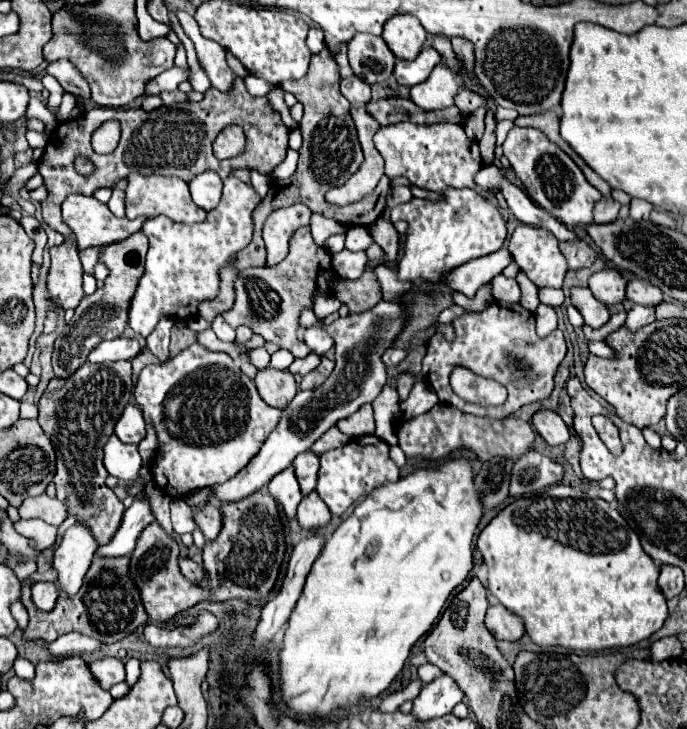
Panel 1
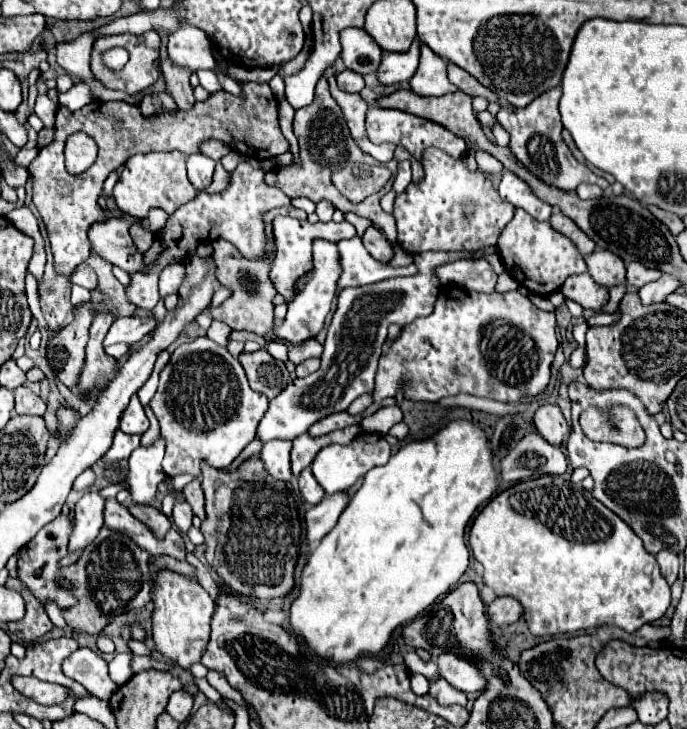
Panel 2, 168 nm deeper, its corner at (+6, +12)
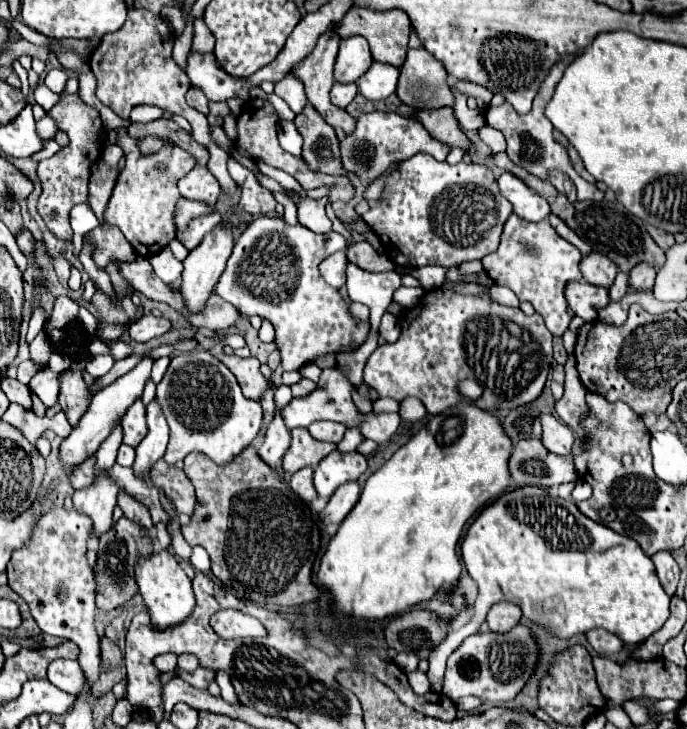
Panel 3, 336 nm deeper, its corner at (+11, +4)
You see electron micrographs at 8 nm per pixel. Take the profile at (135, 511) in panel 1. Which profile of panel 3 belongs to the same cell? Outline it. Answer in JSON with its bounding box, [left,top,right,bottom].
[132,402,168,482]

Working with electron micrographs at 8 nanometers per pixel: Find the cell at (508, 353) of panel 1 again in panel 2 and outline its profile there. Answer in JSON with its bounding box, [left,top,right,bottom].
[373,286,559,402]

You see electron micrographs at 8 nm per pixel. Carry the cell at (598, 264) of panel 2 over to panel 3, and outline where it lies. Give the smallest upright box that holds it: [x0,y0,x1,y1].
[580,252,618,288]

